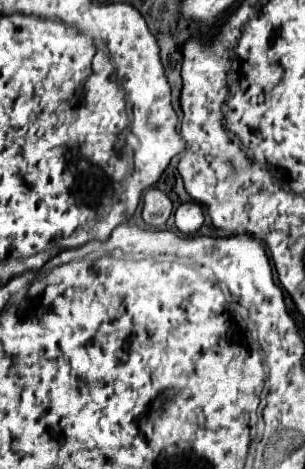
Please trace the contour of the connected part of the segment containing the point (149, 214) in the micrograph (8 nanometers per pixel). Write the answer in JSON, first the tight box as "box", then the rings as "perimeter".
{"box":[143,188,173,228],"perimeter":[[[149,188],[143,196],[143,220],[153,226],[153,228],[161,228],[169,214],[173,210],[171,200],[165,196],[165,192],[161,192],[159,188]]]}

